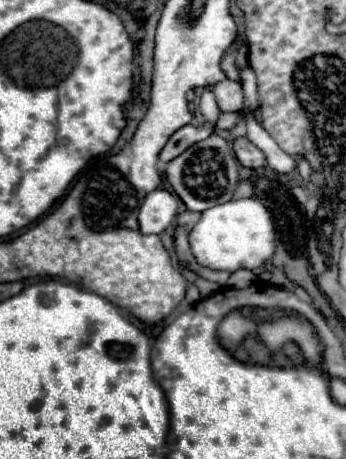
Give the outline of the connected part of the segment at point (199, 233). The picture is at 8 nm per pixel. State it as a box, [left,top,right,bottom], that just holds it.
[188,198,274,272]

